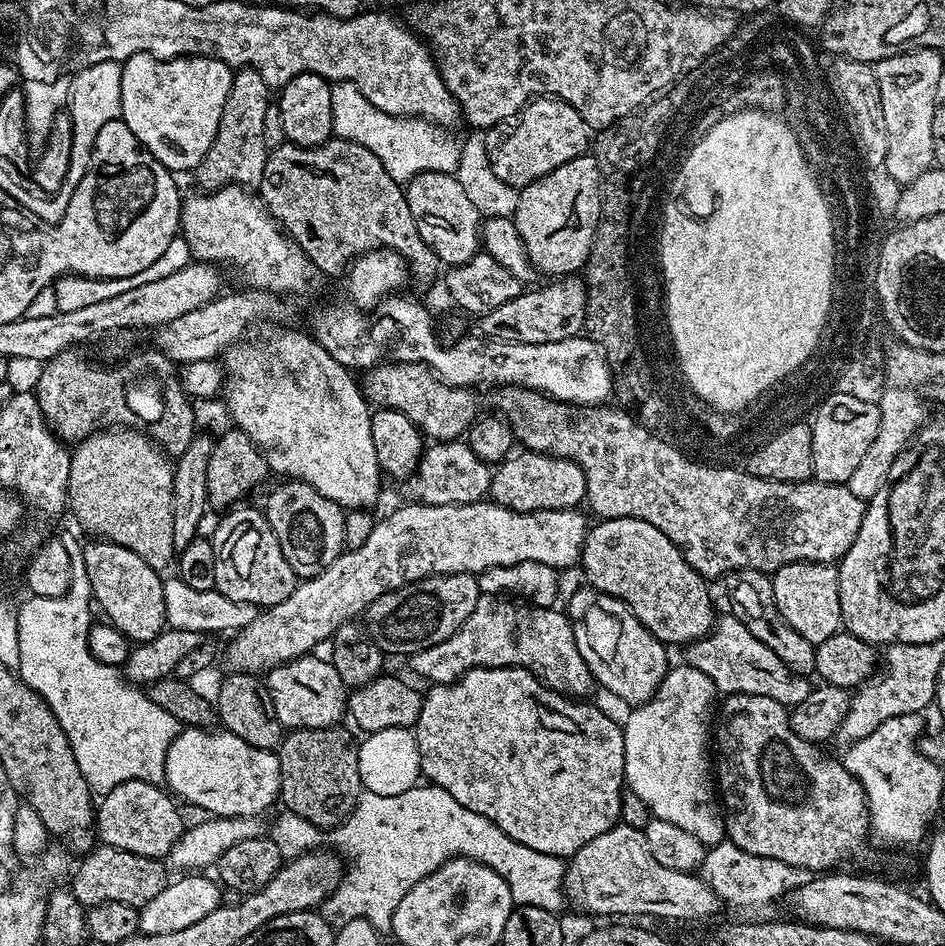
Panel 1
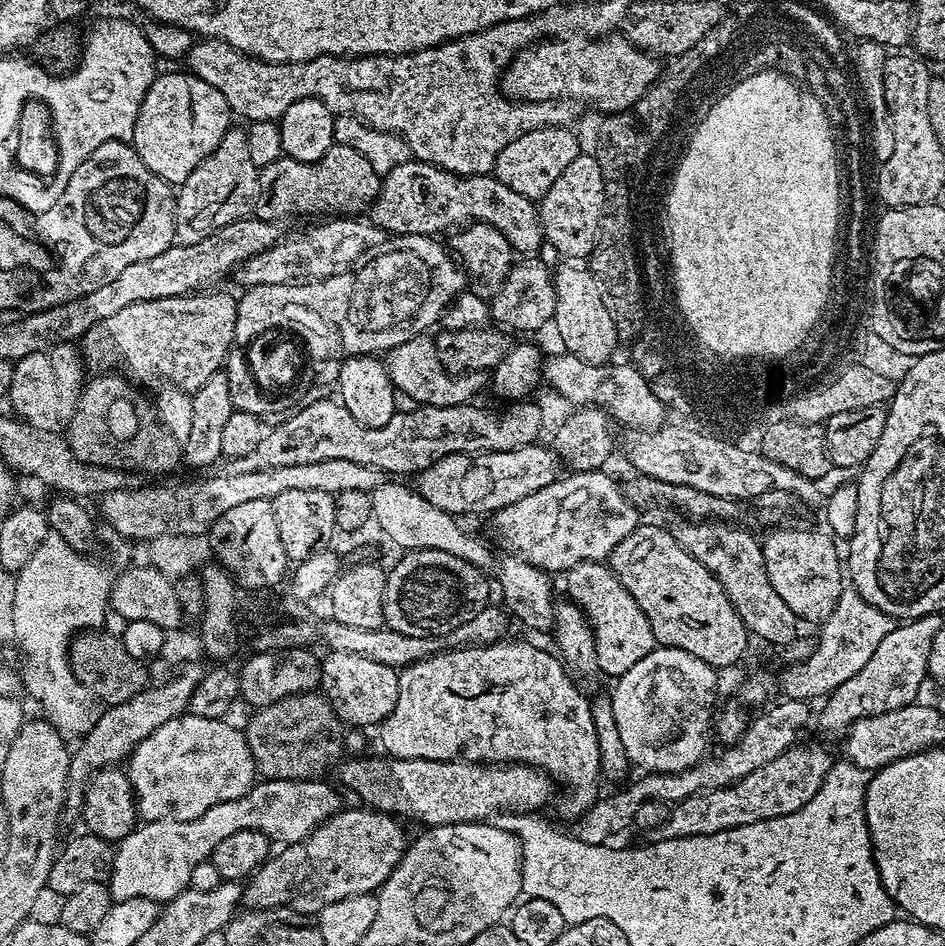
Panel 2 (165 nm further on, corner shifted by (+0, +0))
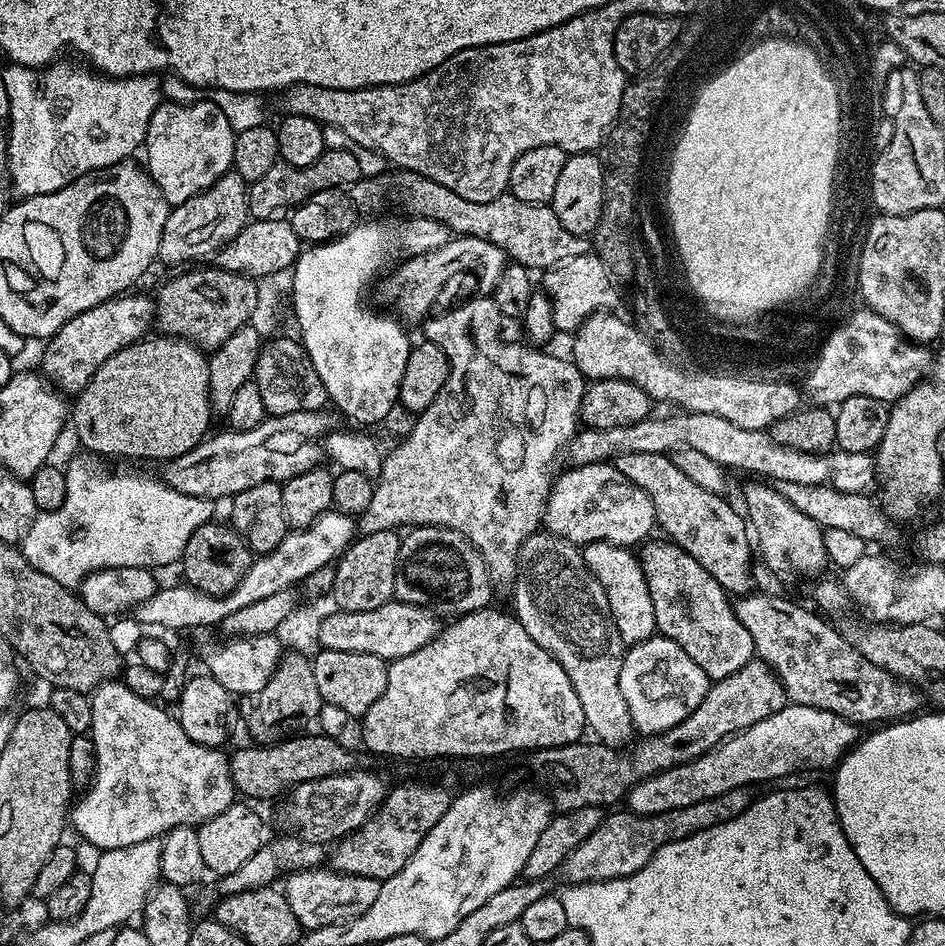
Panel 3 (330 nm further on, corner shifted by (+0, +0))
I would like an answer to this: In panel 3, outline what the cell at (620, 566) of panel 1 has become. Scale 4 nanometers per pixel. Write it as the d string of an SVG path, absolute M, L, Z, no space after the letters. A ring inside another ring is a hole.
M659 539L645 543L638 552L640 565L646 574L646 586L650 586L650 602L654 602L657 633L682 646L682 650L686 650L686 654L690 654L690 658L694 658L694 662L702 666L709 681L715 682L742 670L742 666L746 666L746 662L756 656L756 647L754 638L750 638L750 630L746 630L746 626L738 622L729 593L725 592L724 587L697 560L686 554L686 550L667 539Z

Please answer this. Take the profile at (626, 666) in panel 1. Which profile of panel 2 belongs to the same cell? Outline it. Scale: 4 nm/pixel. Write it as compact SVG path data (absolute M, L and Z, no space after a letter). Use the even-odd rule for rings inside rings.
M587 560L578 562L578 566L568 569L566 573L568 579L568 592L573 601L580 605L584 615L588 617L588 625L594 634L594 646L596 647L597 669L611 678L619 678L630 670L646 654L650 654L653 648L657 647L654 638L654 630L642 614L638 602L630 598L630 590L618 582L607 563L599 560Z

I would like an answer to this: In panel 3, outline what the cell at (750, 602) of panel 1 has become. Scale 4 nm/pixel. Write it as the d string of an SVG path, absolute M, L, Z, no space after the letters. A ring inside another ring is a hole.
M621 452L619 456L615 457L614 463L621 474L630 478L630 482L634 482L634 486L642 489L650 498L650 502L654 502L654 514L659 531L664 531L665 533L661 533L671 543L686 550L686 554L690 554L697 560L724 587L725 592L748 594L753 591L752 556L754 560L754 544L750 539L750 528L745 517L739 511L736 513L723 500L725 498L723 495L710 490L702 490L702 486L698 486L691 478L686 478L686 474L682 474L682 470L678 470L678 466L674 466L671 455L663 452L651 452L650 454Z

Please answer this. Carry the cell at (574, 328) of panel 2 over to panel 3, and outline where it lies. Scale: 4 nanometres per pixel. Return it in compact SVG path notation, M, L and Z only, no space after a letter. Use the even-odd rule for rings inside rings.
M611 311L596 312L571 337L571 359L578 370L589 381L594 380L632 380L654 402L669 400L677 404L677 409L698 414L718 414L742 430L763 432L778 418L801 407L802 394L795 383L788 388L780 388L780 378L769 378L761 383L755 375L727 376L724 370L702 370L706 372L687 372L679 363L670 362L669 358L659 351L643 335L635 323L612 316Z

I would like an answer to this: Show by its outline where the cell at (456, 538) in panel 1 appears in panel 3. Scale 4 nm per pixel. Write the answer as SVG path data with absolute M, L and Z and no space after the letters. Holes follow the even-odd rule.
M615 463L572 466L567 470L555 477L546 502L542 524L547 531L577 546L610 542L623 548L643 545L653 535L652 528L654 532L657 527L654 502L621 474Z

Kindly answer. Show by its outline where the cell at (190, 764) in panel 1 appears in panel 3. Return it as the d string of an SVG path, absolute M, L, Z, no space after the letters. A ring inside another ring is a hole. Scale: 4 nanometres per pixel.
M119 679L105 680L90 693L92 701L92 727L90 729L90 739L94 749L94 771L92 773L92 783L88 785L84 796L75 801L70 808L70 824L76 827L76 832L88 844L93 844L96 850L107 850L109 848L121 848L122 846L134 846L134 842L146 842L163 837L165 833L172 831L176 827L199 826L205 820L214 818L214 814L222 814L237 799L238 793L228 765L229 757L223 756L220 748L211 748L210 746L199 745L198 742L191 740L189 734L182 728L177 717L173 715L167 707L159 703L138 698L134 690L130 690Z

